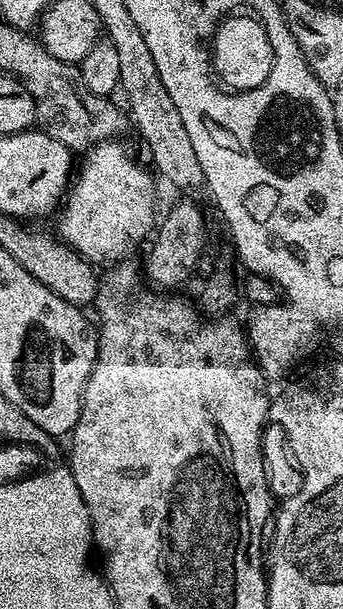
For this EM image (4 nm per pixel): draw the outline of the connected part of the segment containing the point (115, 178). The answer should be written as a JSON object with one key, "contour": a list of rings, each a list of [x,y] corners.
{"contour":[[[109,138],[96,144],[83,153],[84,165],[79,165],[74,176],[74,183],[59,209],[60,221],[54,229],[55,235],[71,246],[82,259],[88,260],[93,266],[115,266],[127,261],[128,256],[140,243],[153,235],[158,224],[156,216],[156,184],[152,181],[153,173],[143,168],[132,157],[132,152],[119,139]]]}

